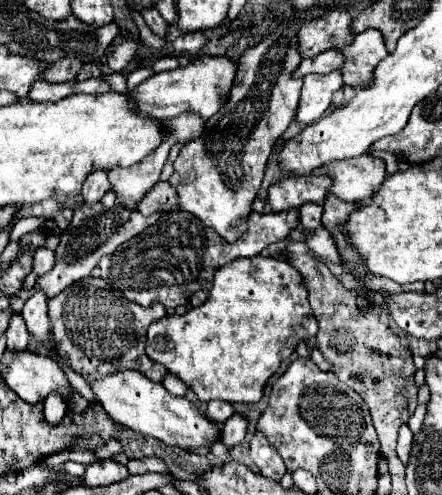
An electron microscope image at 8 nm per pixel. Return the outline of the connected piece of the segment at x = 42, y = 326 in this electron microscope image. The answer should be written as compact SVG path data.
M34 292L34 296L30 296L30 300L26 300L24 308L22 308L22 316L26 320L28 332L36 338L36 340L46 340L50 334L50 322L48 322L48 308L46 308L46 294L44 292Z

